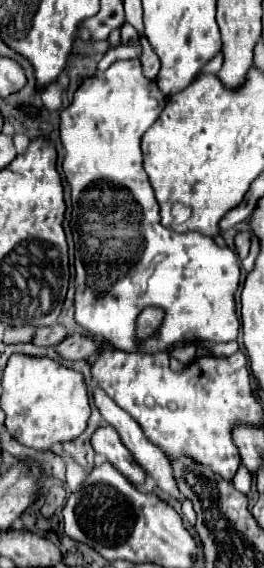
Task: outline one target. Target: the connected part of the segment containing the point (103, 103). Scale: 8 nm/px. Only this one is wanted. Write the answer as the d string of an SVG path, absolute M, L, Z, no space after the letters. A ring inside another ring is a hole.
M138 59L114 61L104 73L88 77L78 91L74 101L60 113L60 139L64 147L62 171L70 185L72 213L70 229L76 245L74 267L76 267L76 295L74 295L74 319L96 339L122 349L136 349L136 319L144 307L162 307L166 317L158 329L158 337L150 337L144 343L148 353L164 351L178 341L234 341L238 335L238 317L234 307L234 293L238 289L238 257L228 247L218 247L212 237L202 233L174 233L160 225L158 203L154 199L152 185L142 167L140 139L158 119L164 109L164 93L156 81L150 81L142 73Z

